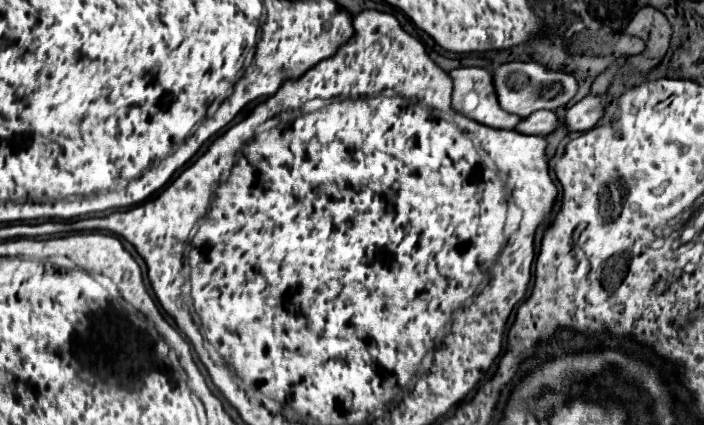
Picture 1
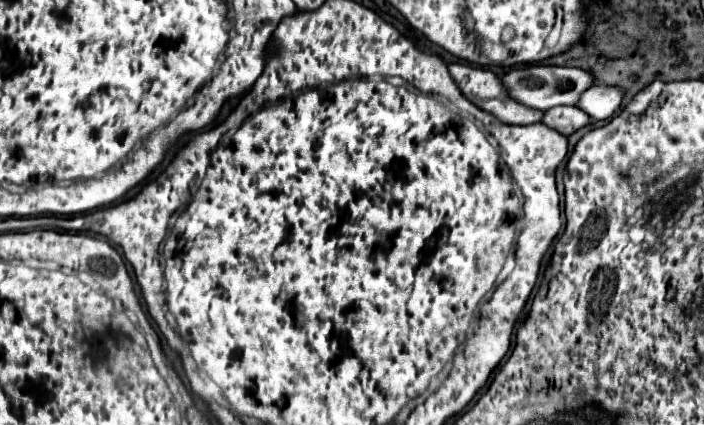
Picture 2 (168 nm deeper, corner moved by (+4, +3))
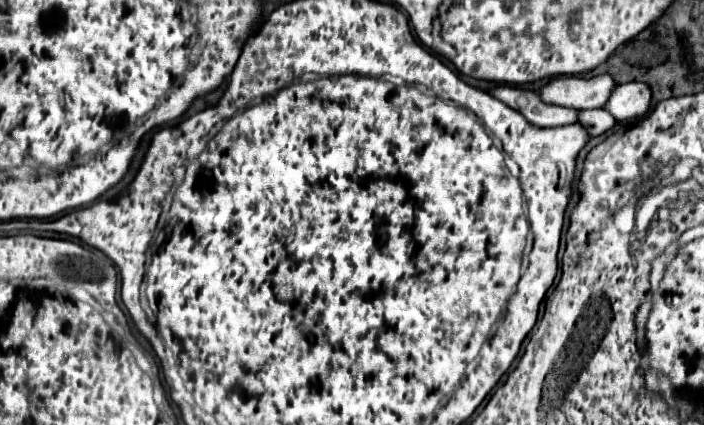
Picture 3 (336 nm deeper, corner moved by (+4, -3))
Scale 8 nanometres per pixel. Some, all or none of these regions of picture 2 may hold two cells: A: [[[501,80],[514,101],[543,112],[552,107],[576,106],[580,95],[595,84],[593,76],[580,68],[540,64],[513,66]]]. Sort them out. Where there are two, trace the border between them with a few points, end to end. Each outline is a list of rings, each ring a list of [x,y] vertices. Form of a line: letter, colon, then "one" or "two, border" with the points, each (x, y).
A: one

